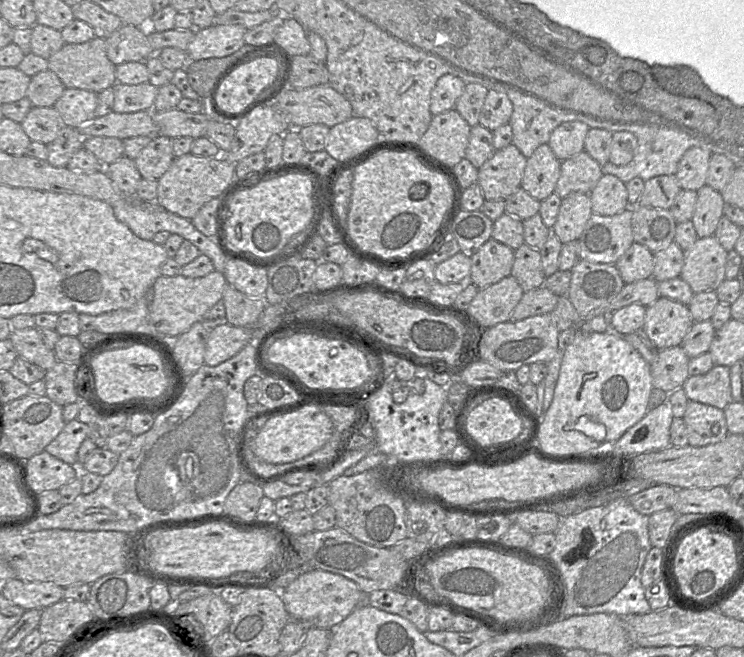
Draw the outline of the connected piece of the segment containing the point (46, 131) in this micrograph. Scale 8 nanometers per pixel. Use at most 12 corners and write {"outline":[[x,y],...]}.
{"outline":[[32,107],[20,124],[46,145],[63,128],[54,107]]}

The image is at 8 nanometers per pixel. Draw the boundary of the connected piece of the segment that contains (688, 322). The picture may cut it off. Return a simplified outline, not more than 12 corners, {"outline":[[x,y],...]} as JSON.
{"outline":[[659,296],[642,329],[660,351],[681,346],[688,305]]}

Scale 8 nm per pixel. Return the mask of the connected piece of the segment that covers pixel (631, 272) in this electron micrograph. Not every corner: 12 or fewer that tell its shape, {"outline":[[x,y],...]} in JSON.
{"outline":[[634,241],[614,265],[625,284],[653,278],[654,253]]}

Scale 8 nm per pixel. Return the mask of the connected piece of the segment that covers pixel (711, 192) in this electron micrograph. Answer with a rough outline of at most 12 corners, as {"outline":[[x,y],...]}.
{"outline":[[705,184],[691,219],[697,237],[712,236],[723,215],[721,192]]}

